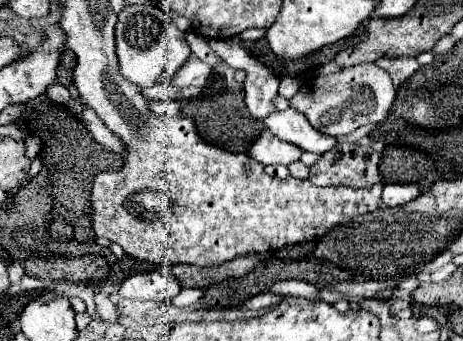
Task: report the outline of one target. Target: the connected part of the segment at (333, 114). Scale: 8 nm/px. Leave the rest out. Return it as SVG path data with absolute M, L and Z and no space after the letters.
M374 63L354 65L330 75L322 75L298 89L298 93L290 99L290 107L304 113L314 129L338 137L352 133L360 125L380 123L388 109L392 107L396 97L396 89L392 85L390 75Z

